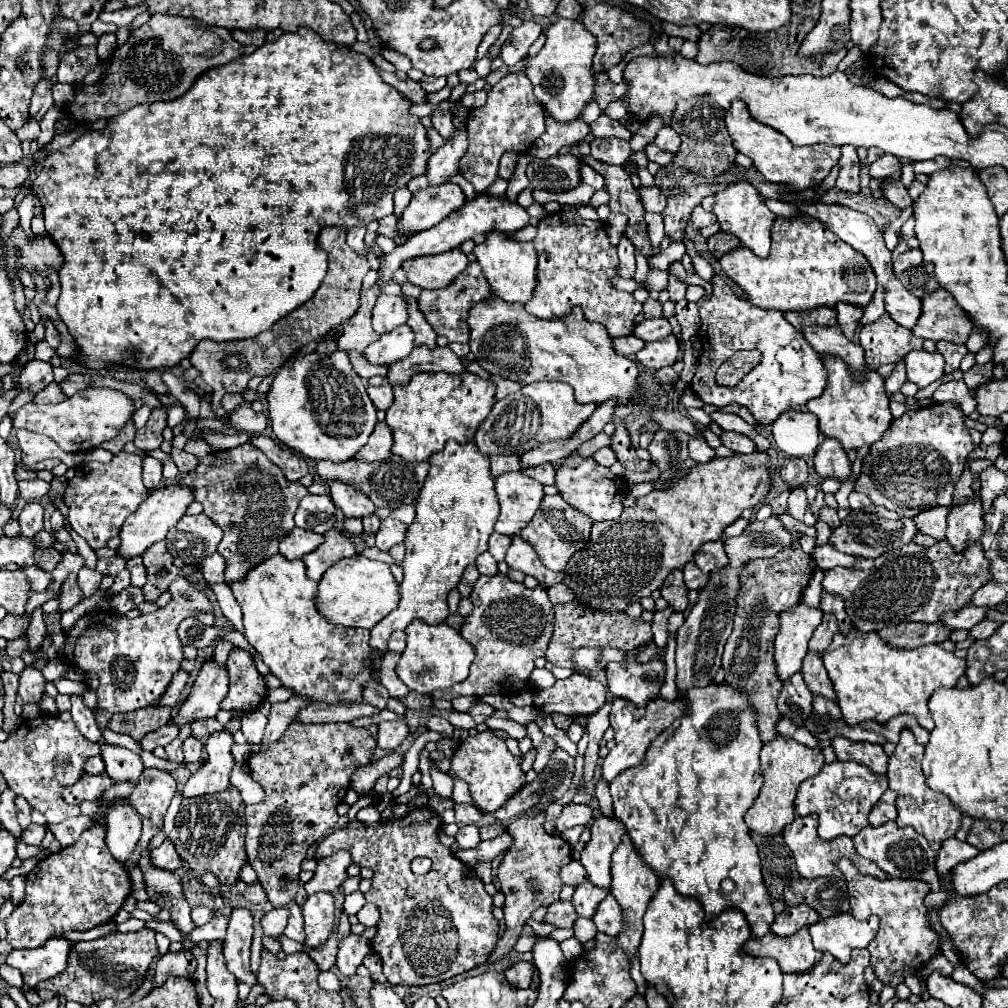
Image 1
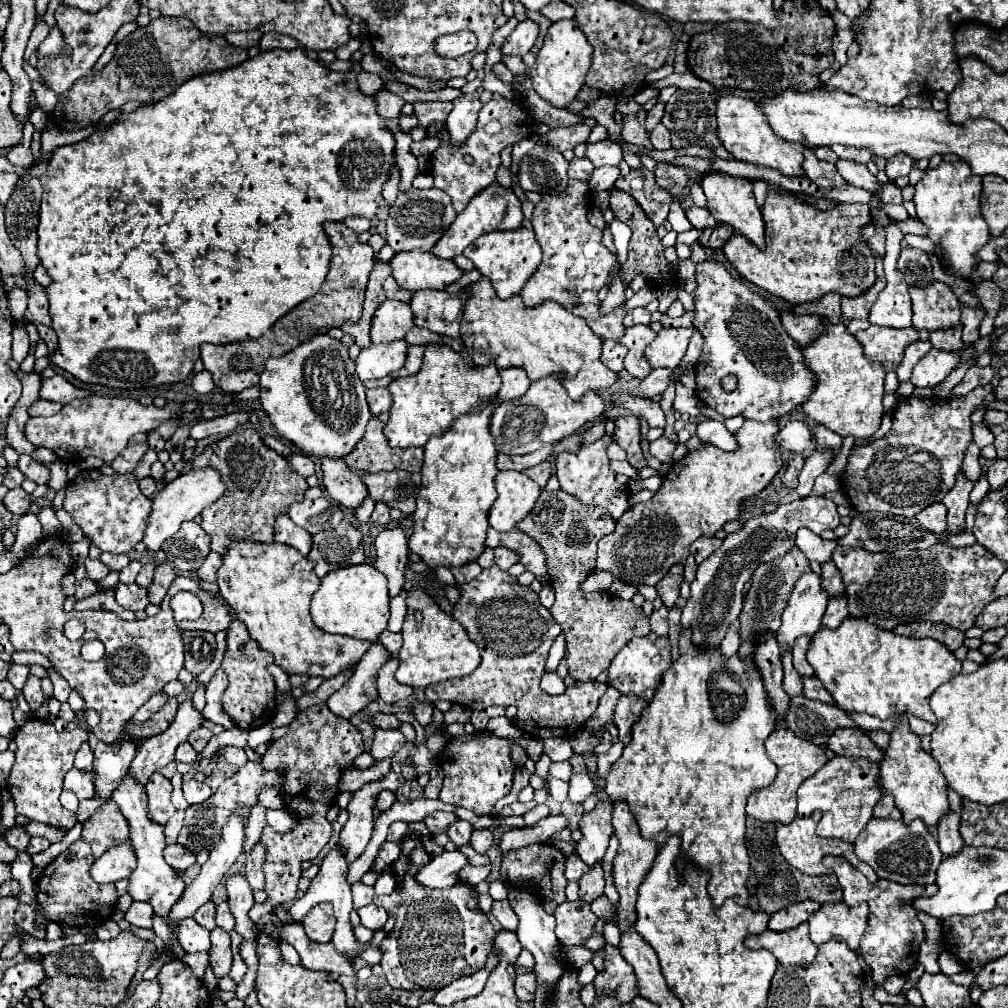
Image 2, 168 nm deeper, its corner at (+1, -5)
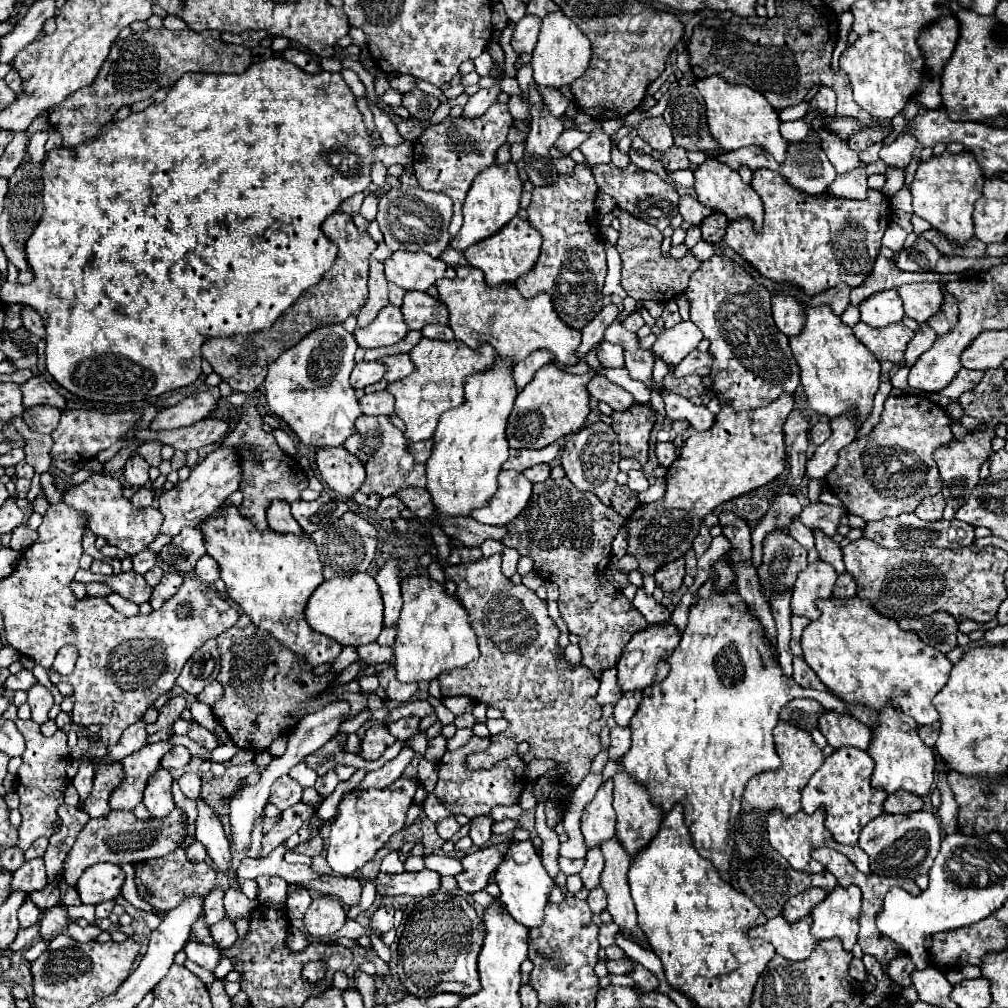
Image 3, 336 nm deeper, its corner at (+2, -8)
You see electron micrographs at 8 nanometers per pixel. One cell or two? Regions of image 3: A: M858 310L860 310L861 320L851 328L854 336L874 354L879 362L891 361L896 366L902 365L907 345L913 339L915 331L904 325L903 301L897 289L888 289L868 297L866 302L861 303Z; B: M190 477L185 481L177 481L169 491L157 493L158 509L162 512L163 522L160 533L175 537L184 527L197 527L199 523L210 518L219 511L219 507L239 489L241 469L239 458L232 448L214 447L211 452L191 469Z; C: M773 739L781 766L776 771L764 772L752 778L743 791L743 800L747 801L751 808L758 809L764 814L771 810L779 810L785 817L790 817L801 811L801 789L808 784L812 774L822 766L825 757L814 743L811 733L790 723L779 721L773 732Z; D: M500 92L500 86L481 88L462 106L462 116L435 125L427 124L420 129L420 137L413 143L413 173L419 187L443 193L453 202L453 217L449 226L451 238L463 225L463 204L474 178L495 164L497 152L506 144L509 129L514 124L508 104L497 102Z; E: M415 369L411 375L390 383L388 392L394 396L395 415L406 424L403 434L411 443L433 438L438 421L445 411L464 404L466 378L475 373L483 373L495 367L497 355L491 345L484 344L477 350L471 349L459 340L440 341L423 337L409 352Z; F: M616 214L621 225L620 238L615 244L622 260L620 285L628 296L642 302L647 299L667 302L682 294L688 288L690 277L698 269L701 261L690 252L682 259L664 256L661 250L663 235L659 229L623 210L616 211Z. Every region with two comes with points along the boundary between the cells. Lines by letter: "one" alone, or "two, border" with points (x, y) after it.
A: two, border (860, 320), (874, 327), (886, 326), (893, 322), (902, 322)
B: one
C: one
D: two, border (496, 102), (479, 116), (460, 116)
E: one
F: one

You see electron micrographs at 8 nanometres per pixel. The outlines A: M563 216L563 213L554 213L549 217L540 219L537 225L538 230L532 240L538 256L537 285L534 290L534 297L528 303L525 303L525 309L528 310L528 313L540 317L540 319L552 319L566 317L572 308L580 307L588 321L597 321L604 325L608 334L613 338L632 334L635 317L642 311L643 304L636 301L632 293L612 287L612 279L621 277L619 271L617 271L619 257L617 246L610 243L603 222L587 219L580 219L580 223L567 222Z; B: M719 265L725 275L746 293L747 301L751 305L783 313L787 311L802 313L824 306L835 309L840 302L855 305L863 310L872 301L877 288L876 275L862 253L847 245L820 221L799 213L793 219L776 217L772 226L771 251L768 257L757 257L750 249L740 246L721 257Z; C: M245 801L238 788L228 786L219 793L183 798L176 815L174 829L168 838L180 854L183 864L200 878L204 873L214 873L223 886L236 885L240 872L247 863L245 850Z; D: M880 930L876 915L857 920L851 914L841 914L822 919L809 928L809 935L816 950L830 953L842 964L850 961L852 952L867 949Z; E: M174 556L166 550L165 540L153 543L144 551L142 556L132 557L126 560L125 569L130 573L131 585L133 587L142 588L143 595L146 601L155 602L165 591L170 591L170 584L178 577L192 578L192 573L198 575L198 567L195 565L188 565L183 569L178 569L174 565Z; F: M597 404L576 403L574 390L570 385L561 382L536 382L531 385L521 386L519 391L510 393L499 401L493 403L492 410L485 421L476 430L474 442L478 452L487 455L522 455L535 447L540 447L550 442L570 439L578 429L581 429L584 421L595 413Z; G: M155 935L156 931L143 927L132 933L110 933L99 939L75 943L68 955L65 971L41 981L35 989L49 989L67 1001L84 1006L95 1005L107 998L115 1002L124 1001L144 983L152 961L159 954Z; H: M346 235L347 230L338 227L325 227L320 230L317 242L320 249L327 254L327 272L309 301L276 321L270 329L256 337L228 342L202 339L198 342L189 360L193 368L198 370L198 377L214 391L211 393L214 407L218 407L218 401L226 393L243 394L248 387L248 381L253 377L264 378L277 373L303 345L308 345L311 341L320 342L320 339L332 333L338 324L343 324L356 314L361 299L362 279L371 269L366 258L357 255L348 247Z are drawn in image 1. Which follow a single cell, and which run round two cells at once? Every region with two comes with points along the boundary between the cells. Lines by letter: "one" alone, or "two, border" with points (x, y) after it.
A: one
B: one
C: one
D: one
E: two, border (142, 556), (141, 561), (146, 574), (146, 580), (142, 587)
F: one
G: one
H: one

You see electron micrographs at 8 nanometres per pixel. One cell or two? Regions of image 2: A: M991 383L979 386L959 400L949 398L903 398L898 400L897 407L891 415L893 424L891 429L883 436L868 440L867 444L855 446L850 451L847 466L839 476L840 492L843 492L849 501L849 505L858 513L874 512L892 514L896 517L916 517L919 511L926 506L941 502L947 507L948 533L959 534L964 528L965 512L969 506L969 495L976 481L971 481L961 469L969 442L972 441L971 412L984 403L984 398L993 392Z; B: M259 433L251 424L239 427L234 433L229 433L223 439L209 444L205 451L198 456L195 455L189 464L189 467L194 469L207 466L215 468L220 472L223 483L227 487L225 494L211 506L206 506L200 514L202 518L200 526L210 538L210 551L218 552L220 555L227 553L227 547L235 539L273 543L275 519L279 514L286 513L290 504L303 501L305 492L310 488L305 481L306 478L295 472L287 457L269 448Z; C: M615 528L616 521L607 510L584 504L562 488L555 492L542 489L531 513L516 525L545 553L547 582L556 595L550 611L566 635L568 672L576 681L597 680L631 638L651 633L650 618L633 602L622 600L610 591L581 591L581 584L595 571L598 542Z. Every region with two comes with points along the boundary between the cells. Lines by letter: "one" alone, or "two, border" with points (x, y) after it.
A: two, border (960, 467), (956, 473), (954, 484), (943, 495), (943, 500)
B: one
C: one

